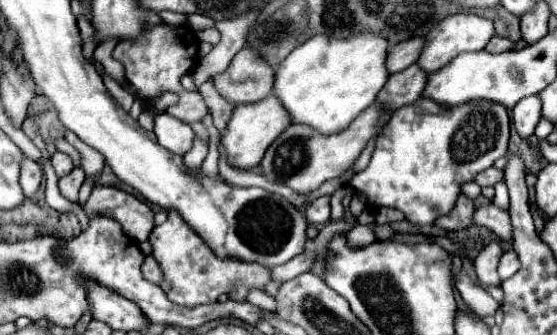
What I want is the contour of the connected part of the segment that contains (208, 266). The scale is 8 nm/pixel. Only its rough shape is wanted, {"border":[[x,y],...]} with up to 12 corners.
{"border":[[175,211],[149,235],[177,305],[245,301],[271,269],[215,257]]}

